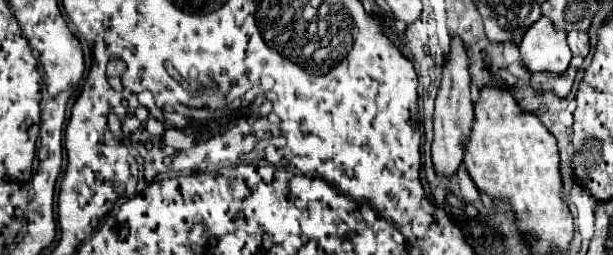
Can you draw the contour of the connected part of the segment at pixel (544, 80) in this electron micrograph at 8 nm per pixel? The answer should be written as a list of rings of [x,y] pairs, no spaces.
[[[568,67],[568,71],[564,71],[564,75],[534,75],[530,79],[530,83],[534,85],[534,89],[542,89],[542,91],[554,91],[556,95],[564,97],[570,93],[572,83],[574,83],[574,75],[576,69]]]

